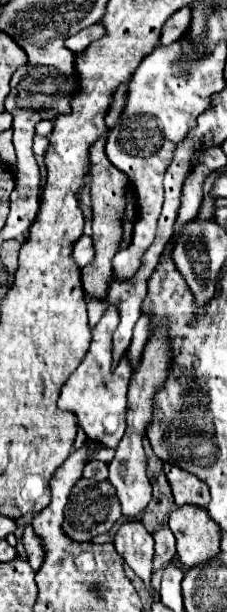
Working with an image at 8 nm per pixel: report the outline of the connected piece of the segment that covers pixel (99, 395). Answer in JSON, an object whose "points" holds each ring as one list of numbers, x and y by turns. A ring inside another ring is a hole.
{"points":[[111,303,103,313,101,321,93,329,93,341,87,357,77,371,63,385,59,395,59,409,69,409,77,415,77,425,87,433,89,439,99,441,105,447,117,447,125,431,127,417,127,389,133,373,129,353,123,353,117,367,113,369,113,331,119,325,119,303]]}

